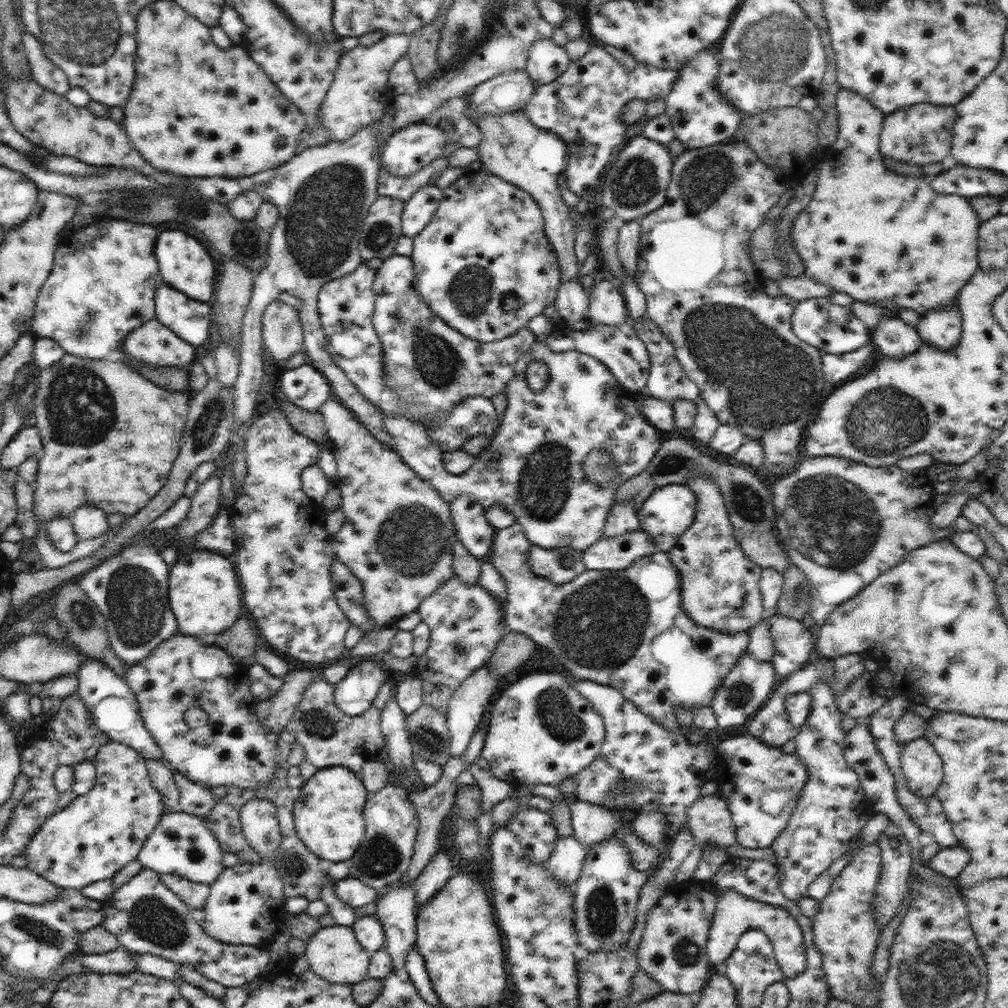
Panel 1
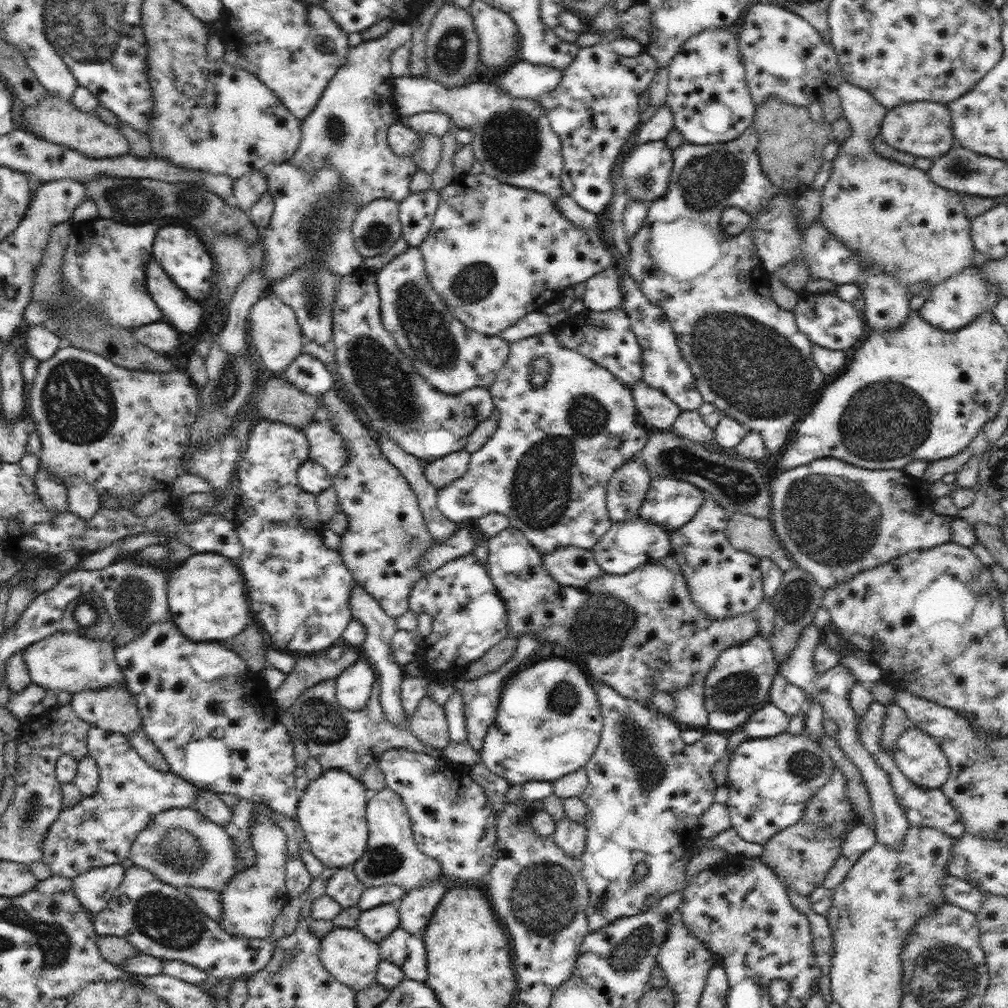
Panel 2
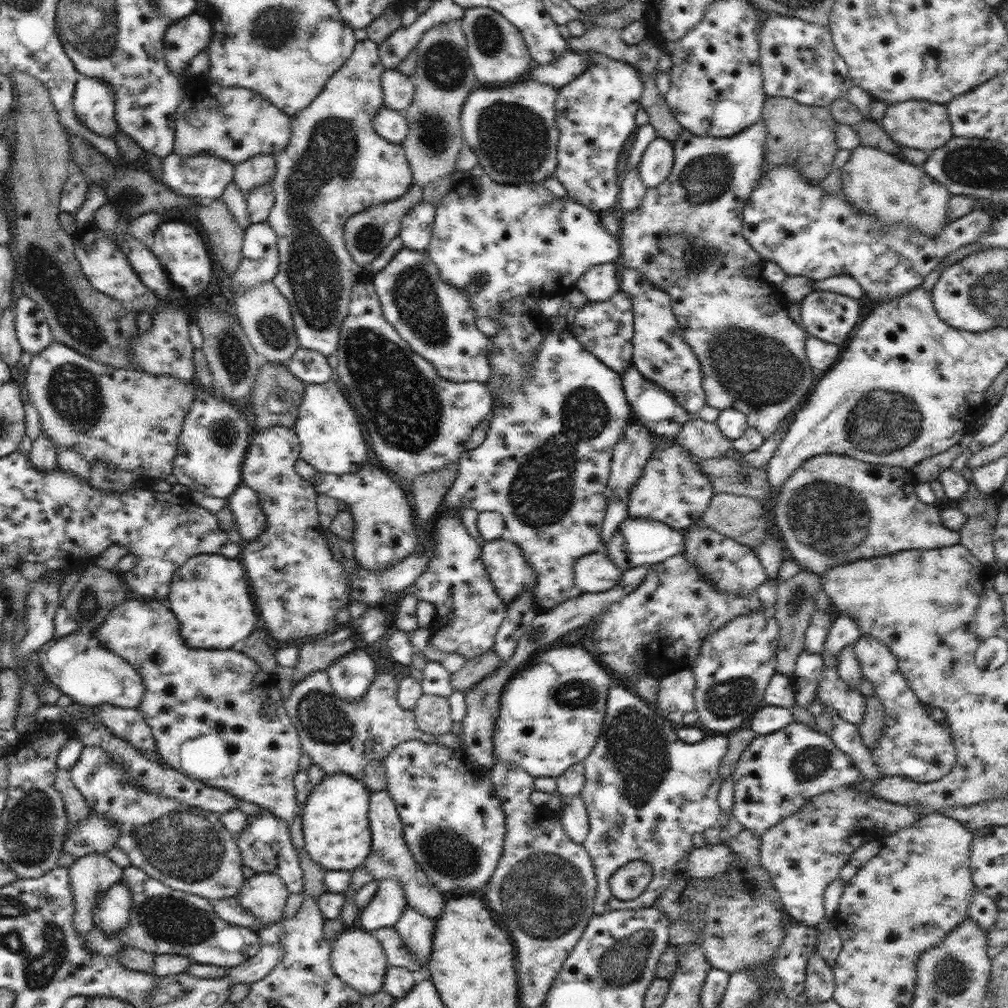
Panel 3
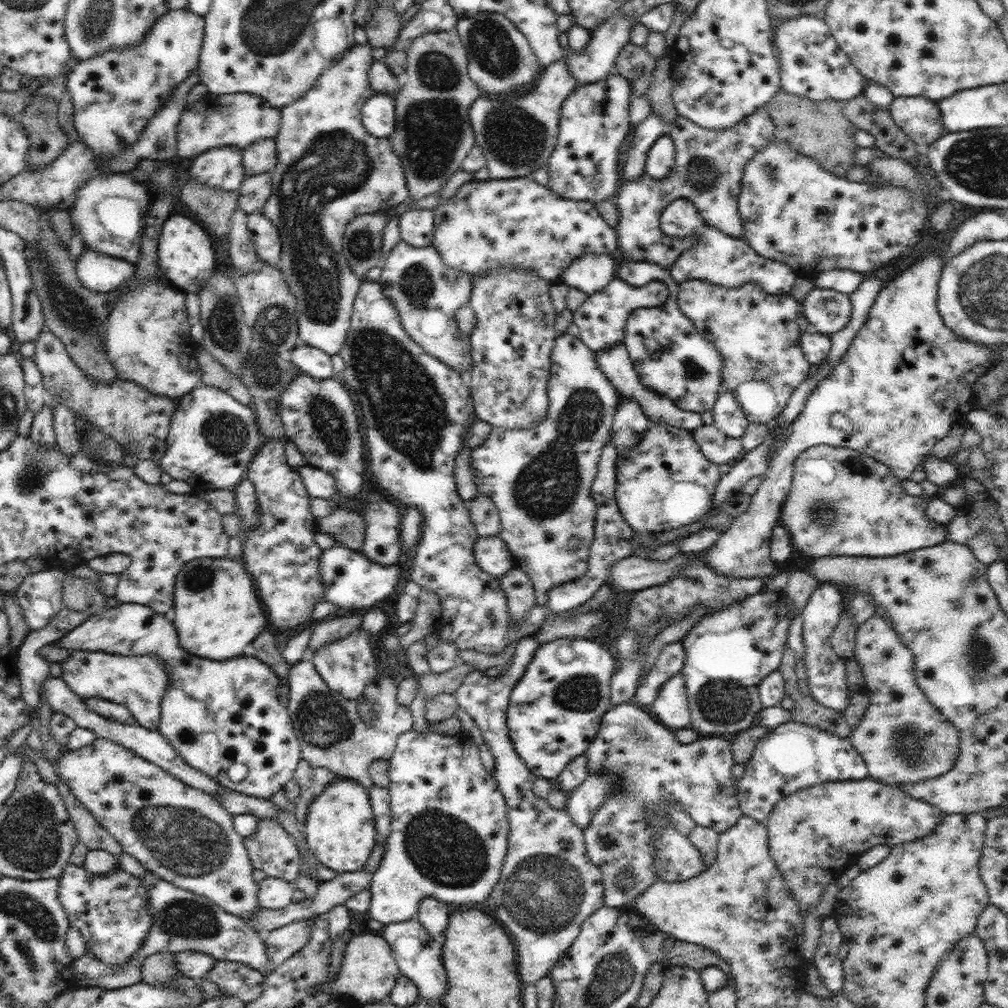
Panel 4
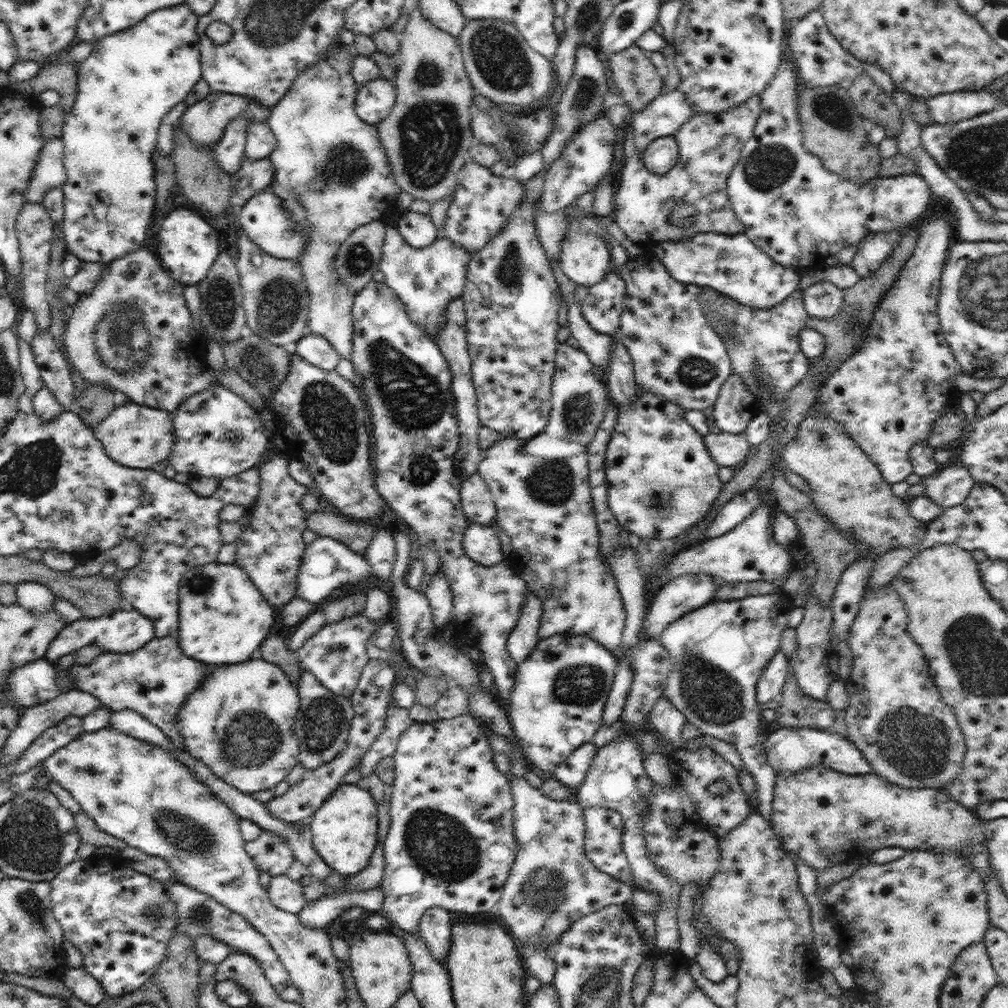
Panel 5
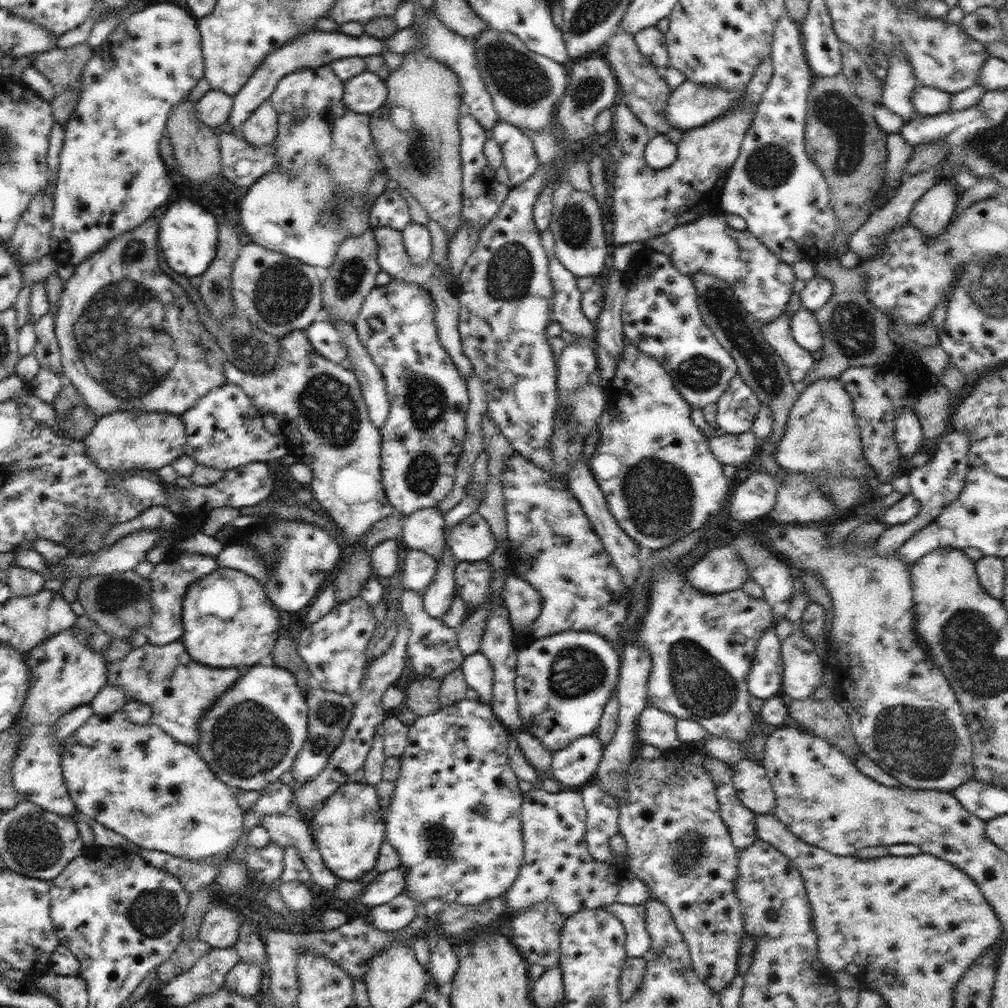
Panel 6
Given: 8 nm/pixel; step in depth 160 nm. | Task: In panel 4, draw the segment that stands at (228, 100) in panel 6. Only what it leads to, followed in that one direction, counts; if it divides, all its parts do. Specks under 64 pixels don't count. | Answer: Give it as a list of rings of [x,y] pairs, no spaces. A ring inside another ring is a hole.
[[[250,93],[207,96],[201,103],[189,104],[180,115],[176,145],[178,162],[188,160],[216,147],[237,146],[244,150],[262,138],[275,138],[281,129],[281,124],[281,109],[272,106],[265,98]]]

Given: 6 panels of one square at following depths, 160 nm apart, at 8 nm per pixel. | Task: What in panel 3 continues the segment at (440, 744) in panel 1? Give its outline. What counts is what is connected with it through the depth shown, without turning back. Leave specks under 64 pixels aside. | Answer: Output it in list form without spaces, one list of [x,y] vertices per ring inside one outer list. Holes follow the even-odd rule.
[[[423,694],[413,708],[417,727],[430,735],[446,734],[452,728],[449,700],[444,696]]]

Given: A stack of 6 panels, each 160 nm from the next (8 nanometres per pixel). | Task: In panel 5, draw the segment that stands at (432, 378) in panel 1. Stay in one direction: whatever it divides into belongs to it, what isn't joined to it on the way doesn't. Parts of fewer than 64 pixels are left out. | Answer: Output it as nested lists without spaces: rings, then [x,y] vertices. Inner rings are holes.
[[[386,225],[379,270],[384,273],[386,286],[389,286],[404,303],[411,321],[417,324],[426,334],[429,334],[429,336],[435,339],[437,332],[441,330],[445,323],[447,304],[450,304],[451,300],[460,297],[463,293],[471,256],[472,254],[463,246],[454,244],[445,236],[437,237],[432,245],[425,246],[424,249],[415,249],[404,240],[404,237],[400,234],[396,225],[394,227]]]

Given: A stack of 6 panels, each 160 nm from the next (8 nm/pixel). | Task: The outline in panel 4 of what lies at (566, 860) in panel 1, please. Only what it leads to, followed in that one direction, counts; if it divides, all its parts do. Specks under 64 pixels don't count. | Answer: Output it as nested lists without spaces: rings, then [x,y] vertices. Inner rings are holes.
[[[590,772],[587,779],[568,794],[565,810],[571,820],[584,831],[591,823],[594,813],[608,797],[623,795],[624,792],[624,781],[617,772]]]

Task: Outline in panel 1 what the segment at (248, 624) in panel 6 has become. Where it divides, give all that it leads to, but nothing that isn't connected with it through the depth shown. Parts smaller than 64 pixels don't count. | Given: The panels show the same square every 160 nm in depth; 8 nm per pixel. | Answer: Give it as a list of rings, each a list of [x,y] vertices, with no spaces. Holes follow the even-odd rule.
[[[204,549],[186,554],[186,556],[181,554],[169,572],[169,603],[177,620],[179,633],[190,636],[198,636],[202,632],[220,634],[226,628],[230,628],[242,610],[240,587],[232,562],[228,562],[228,558],[224,558],[224,555]]]

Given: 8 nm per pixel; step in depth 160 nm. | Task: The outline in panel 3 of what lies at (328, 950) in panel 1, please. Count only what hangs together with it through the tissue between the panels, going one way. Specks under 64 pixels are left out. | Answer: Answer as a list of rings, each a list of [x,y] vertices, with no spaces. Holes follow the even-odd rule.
[[[355,927],[347,928],[336,937],[332,943],[330,963],[333,971],[361,995],[376,994],[383,988],[384,977],[389,966],[384,949],[373,933]]]

